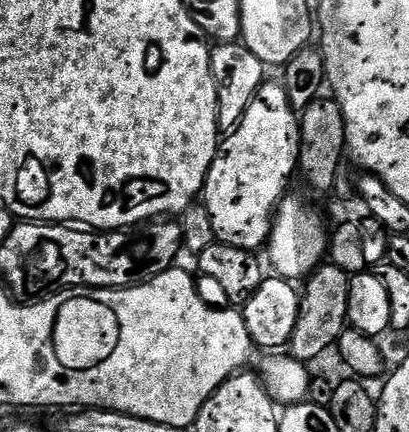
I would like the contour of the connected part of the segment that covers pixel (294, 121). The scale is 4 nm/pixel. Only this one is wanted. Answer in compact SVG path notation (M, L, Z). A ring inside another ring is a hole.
M266 81L257 90L257 96L247 105L240 125L220 140L217 156L205 178L203 206L209 211L211 225L215 225L217 242L226 243L235 249L260 252L269 242L273 217L277 206L285 198L289 178L295 175L301 162L301 120L299 113L287 97L284 82Z

